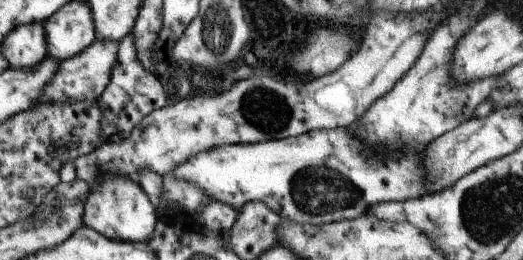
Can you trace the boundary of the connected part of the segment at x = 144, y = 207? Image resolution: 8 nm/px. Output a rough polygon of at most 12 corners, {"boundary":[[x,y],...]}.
{"boundary":[[100,175],[83,223],[105,238],[148,242],[155,202],[132,180]]}

